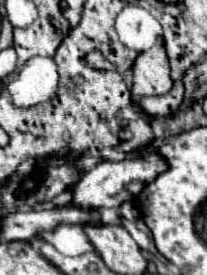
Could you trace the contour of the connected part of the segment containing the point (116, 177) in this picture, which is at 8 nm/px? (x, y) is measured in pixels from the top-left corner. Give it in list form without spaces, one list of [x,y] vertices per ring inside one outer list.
[[[148,152],[148,154],[136,154],[134,158],[126,158],[122,162],[106,162],[102,160],[100,164],[96,164],[92,170],[84,172],[84,176],[70,186],[72,192],[72,206],[82,206],[82,210],[98,210],[98,208],[118,208],[122,202],[126,200],[134,200],[138,196],[140,190],[130,190],[132,182],[138,184],[146,184],[152,182],[162,170],[166,170],[166,162],[162,160],[162,156]]]

